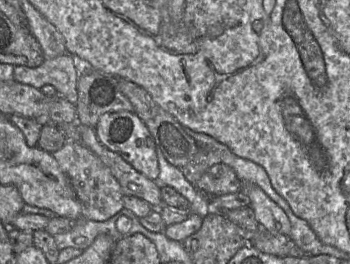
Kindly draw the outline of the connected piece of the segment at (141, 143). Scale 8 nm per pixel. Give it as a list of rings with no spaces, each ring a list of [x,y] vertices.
[[[118,111],[103,114],[96,125],[95,131],[99,141],[109,150],[120,155],[138,172],[156,181],[159,178],[159,163],[156,144],[146,124],[135,112]]]

